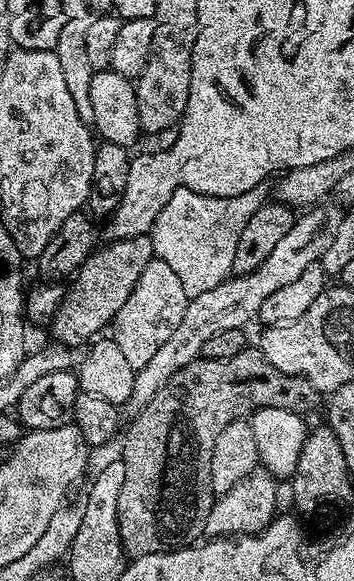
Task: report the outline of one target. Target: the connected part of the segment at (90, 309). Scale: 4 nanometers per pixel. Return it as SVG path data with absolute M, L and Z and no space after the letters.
M149 234L137 235L131 239L115 239L90 252L82 266L74 272L72 282L63 294L62 303L51 316L50 329L59 346L71 349L83 348L89 344L105 326L113 324L116 313L120 313L124 301L132 297L140 273L155 259L153 242Z

